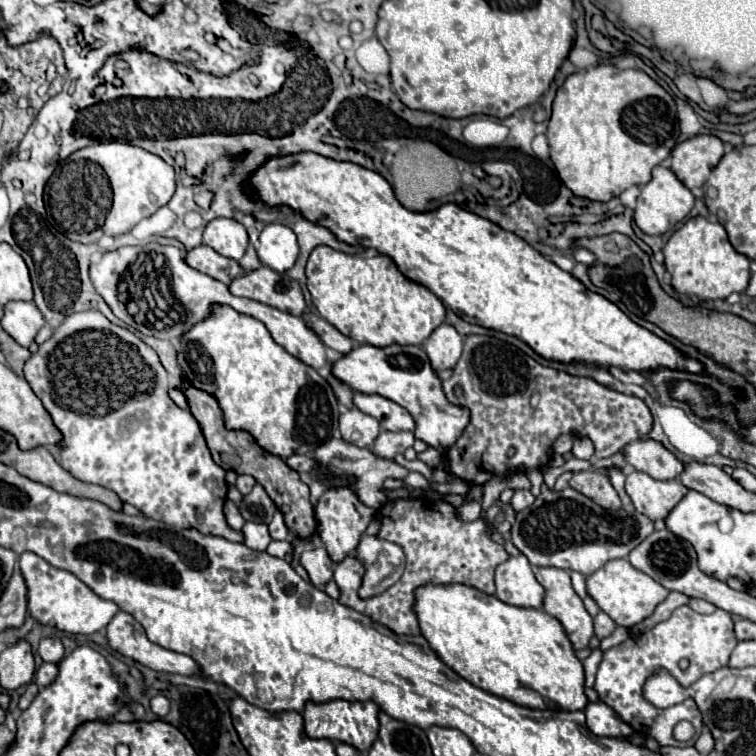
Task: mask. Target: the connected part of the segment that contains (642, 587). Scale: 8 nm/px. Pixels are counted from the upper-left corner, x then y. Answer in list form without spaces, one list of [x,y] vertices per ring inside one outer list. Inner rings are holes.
[[[611,560],[591,576],[587,576],[587,594],[597,602],[597,606],[609,614],[615,624],[631,628],[653,614],[655,606],[661,604],[669,592],[659,582],[649,578],[647,574],[635,570],[627,560]]]

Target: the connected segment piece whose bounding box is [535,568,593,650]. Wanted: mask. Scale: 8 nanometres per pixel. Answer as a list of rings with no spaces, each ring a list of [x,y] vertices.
[[[535,568],[535,578],[545,588],[543,610],[563,624],[575,650],[587,648],[593,638],[593,618],[575,594],[569,572],[561,568]]]

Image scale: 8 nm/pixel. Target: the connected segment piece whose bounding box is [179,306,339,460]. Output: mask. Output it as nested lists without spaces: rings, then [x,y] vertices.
[[[213,306],[211,316],[195,324],[181,338],[179,366],[183,368],[183,374],[195,388],[205,390],[217,398],[227,428],[249,432],[255,438],[255,442],[269,454],[275,454],[283,460],[291,454],[311,454],[319,444],[331,438],[333,416],[339,414],[337,398],[329,382],[321,378],[317,370],[291,356],[283,346],[275,344],[265,324],[251,316],[239,314],[227,306]]]

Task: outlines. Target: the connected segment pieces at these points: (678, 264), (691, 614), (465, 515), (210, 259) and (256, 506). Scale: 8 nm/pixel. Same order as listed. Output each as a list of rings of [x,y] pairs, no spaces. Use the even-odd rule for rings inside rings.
[[[703,216],[687,220],[665,244],[665,268],[671,274],[671,286],[679,294],[697,296],[701,300],[727,298],[733,292],[745,292],[751,272],[749,258],[735,252],[727,240],[727,232],[719,222],[709,222]]]
[[[679,606],[677,610],[673,610],[667,622],[657,624],[645,634],[631,636],[623,644],[603,652],[603,660],[597,670],[595,690],[601,702],[613,708],[623,722],[635,728],[635,732],[655,738],[661,746],[693,746],[693,742],[699,738],[703,728],[701,714],[695,700],[687,698],[681,704],[675,704],[673,708],[655,708],[651,702],[643,698],[643,684],[647,676],[651,676],[651,672],[667,670],[675,676],[675,680],[681,686],[687,688],[693,682],[697,682],[701,676],[727,666],[729,654],[735,648],[735,644],[737,644],[737,638],[733,632],[733,618],[729,612],[717,608],[713,614],[699,614],[689,606]],[[681,658],[689,660],[687,670],[681,670],[677,666]],[[681,720],[689,720],[695,726],[695,736],[689,742],[677,742],[673,738],[673,728]]]
[[[467,502],[459,508],[459,516],[465,520],[465,522],[473,522],[477,518],[481,518],[481,504],[479,502]]]
[[[197,246],[197,248],[187,250],[185,260],[187,260],[187,264],[191,268],[195,268],[195,270],[199,270],[203,274],[215,276],[223,284],[229,284],[237,274],[241,274],[241,268],[239,268],[239,264],[235,260],[219,256],[209,246]]]
[[[255,484],[251,494],[243,496],[243,502],[239,506],[241,516],[247,522],[261,522],[261,524],[269,524],[275,510],[277,508],[275,508],[273,500],[267,496],[267,492],[265,492],[265,488],[261,484]]]

